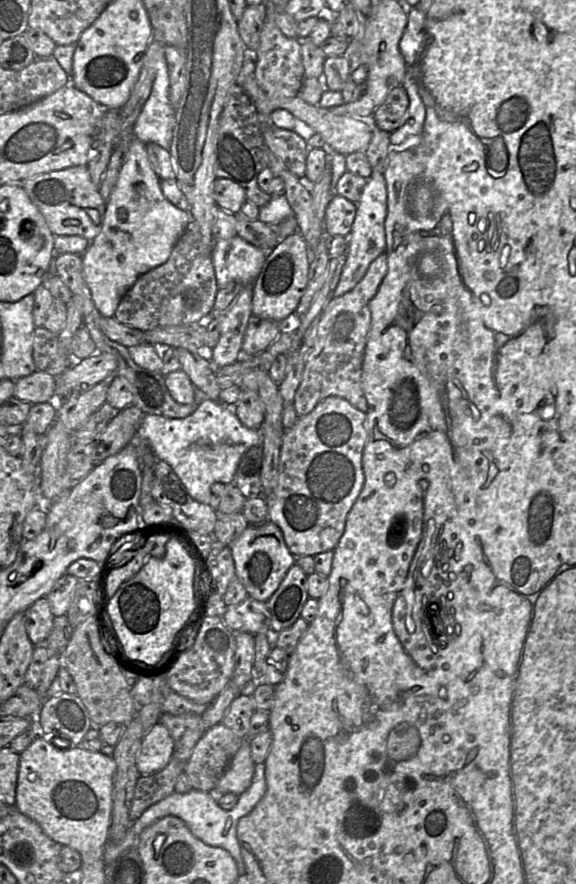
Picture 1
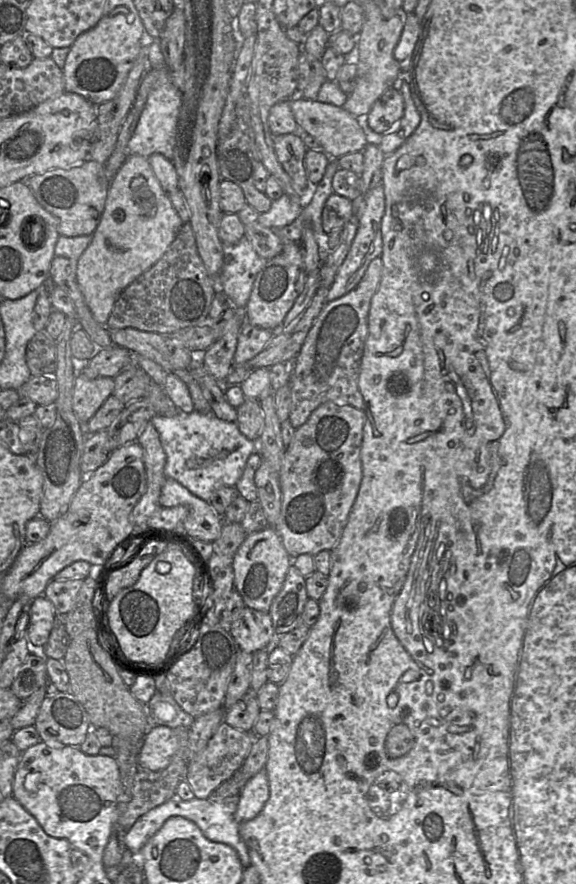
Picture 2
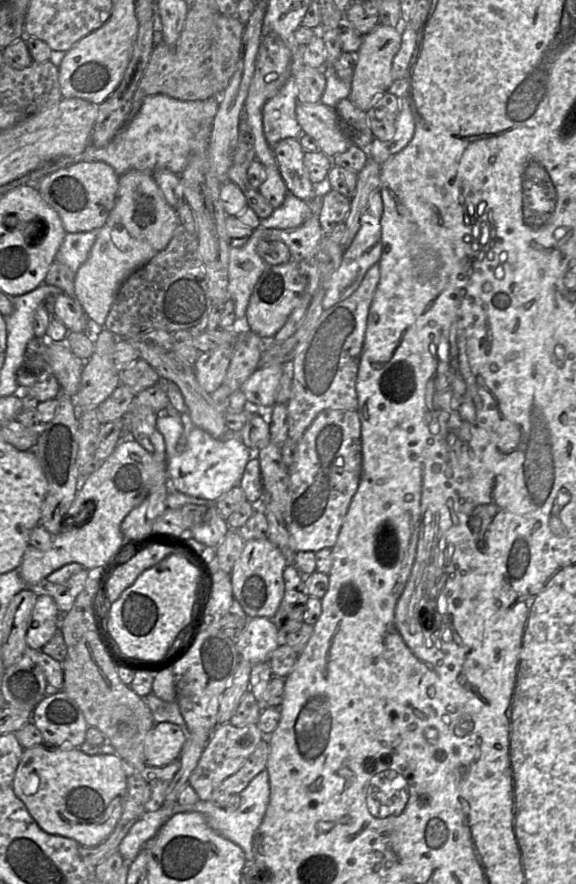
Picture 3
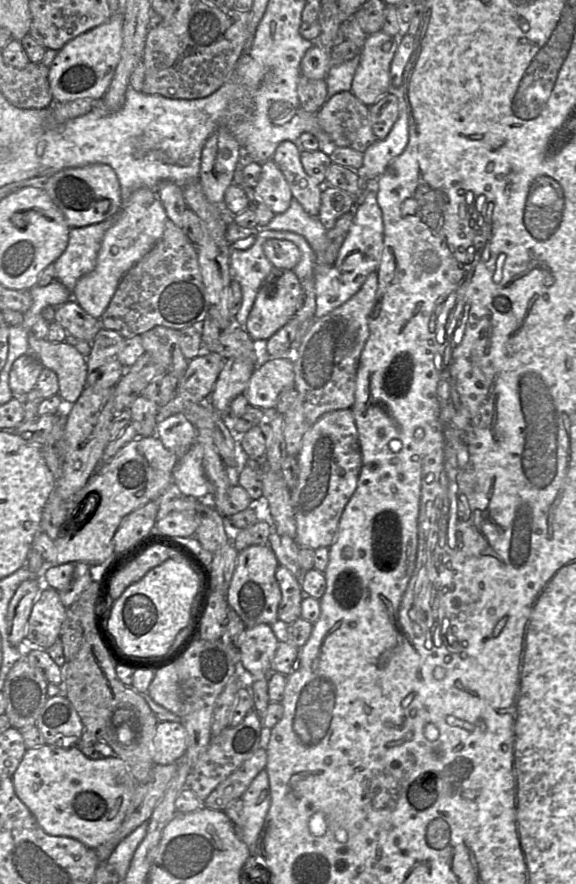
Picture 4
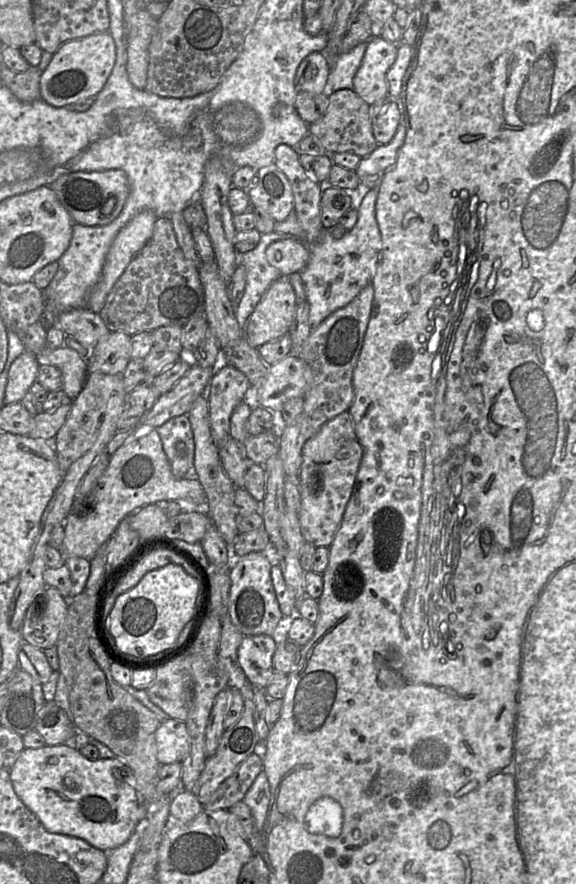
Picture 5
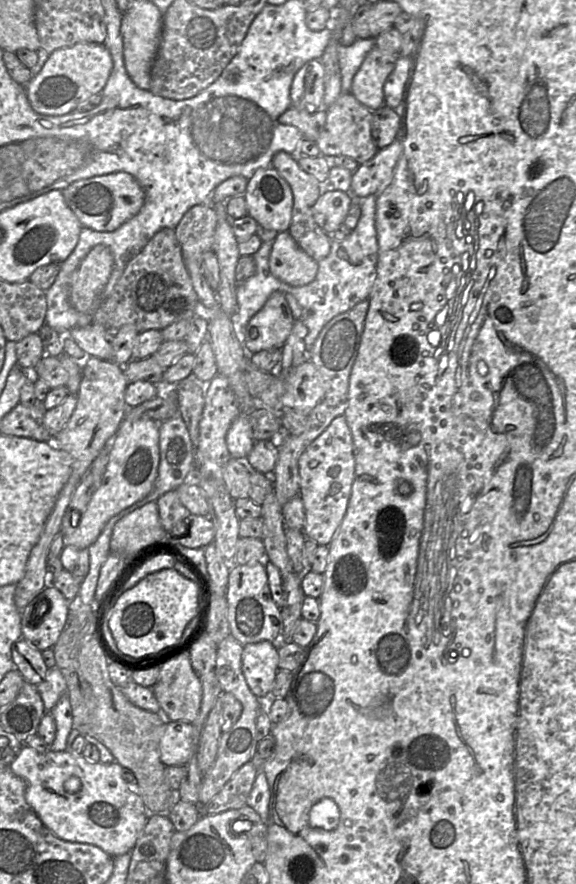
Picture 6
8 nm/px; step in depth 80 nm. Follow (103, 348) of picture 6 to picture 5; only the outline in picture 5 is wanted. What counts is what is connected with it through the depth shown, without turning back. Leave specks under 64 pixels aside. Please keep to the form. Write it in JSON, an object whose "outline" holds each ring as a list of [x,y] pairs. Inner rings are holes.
{"outline":[[[88,308],[69,309],[60,313],[58,326],[89,351],[110,332],[100,314]]]}

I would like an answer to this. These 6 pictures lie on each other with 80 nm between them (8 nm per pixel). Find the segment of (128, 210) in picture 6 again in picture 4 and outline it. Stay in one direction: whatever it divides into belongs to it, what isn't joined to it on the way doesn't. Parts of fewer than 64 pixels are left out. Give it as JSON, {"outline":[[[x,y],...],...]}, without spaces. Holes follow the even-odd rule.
{"outline":[[[107,164],[63,169],[50,177],[43,188],[62,211],[70,228],[104,222],[122,209],[119,179],[115,170]]]}

